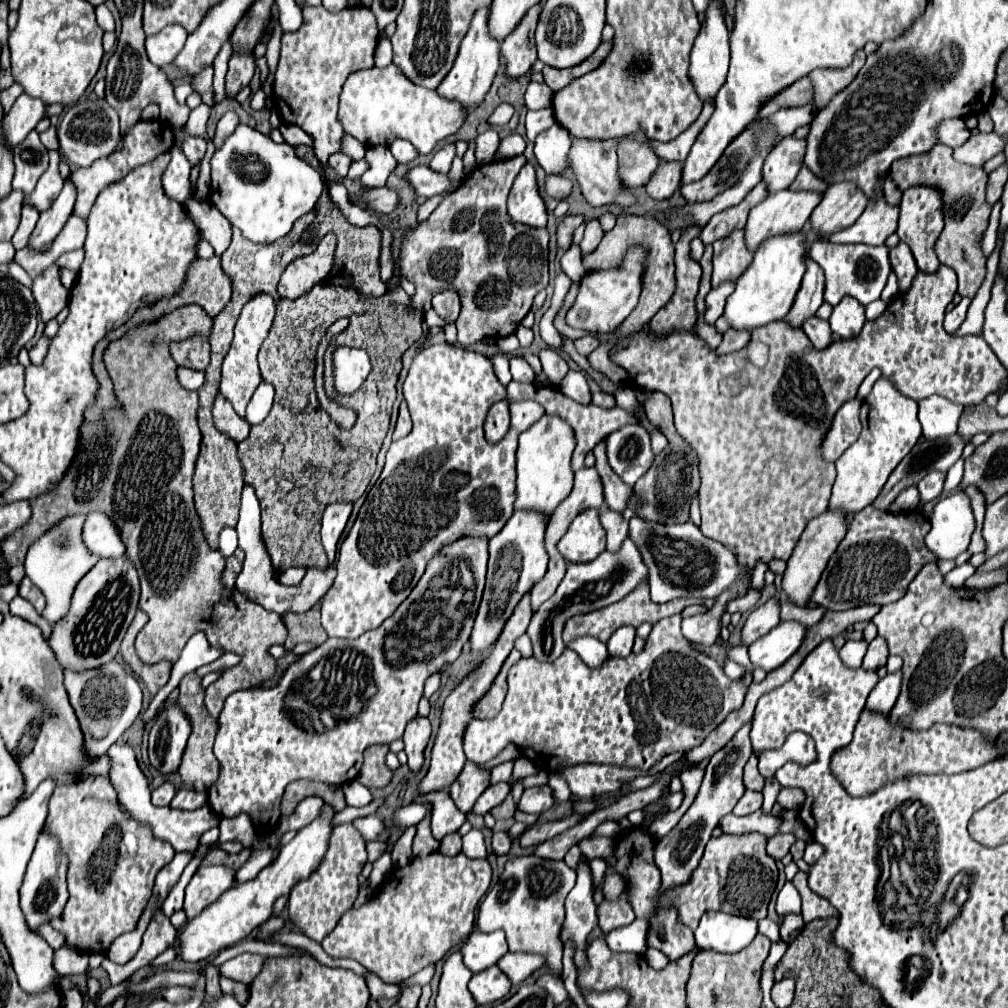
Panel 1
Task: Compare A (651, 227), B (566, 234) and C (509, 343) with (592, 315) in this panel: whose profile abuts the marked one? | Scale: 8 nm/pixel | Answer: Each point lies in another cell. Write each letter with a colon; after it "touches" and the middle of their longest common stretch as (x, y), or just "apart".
A: touches (640, 288)
B: apart
C: apart

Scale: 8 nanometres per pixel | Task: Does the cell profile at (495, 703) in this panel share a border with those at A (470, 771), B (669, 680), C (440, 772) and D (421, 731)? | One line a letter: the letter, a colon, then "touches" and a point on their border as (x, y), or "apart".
A: apart
B: touches (504, 698)
C: touches (489, 685)
D: apart

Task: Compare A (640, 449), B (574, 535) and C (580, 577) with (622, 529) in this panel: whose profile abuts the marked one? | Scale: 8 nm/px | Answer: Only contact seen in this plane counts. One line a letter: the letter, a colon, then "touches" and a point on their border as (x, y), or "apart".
A: apart
B: touches (604, 530)
C: touches (619, 547)

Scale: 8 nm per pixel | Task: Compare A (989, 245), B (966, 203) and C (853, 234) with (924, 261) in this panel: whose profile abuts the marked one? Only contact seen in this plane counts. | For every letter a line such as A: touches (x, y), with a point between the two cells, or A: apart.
A: apart
B: touches (941, 214)
C: touches (897, 219)

